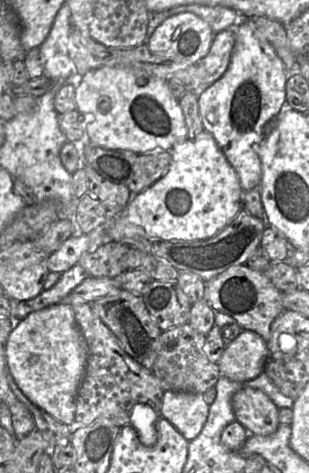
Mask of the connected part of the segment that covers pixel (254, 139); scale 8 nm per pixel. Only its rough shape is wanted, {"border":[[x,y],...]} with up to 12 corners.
{"border":[[241,18],[199,114],[244,192],[260,187],[266,123],[289,74]]}

